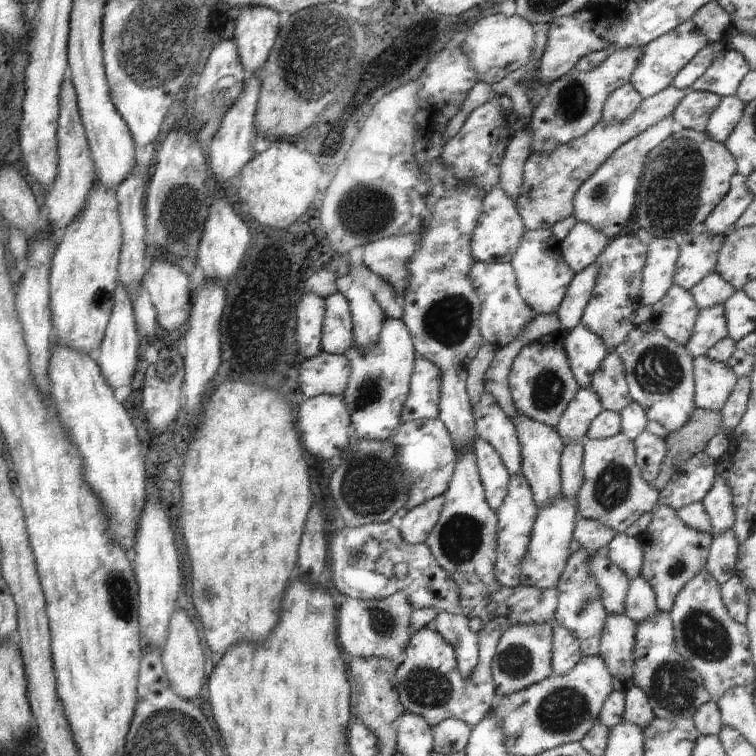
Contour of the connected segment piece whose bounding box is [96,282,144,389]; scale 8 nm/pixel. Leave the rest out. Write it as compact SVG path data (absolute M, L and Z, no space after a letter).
M118 282L116 286L114 308L110 312L110 320L106 326L105 335L100 346L100 357L96 361L100 366L100 372L106 380L106 384L114 388L120 386L130 386L134 378L134 370L138 359L144 354L144 344L142 344L142 334L136 327L136 318L134 318L133 306L124 284Z

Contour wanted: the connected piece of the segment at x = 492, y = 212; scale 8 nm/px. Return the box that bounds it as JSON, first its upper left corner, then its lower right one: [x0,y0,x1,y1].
[470,186,526,264]

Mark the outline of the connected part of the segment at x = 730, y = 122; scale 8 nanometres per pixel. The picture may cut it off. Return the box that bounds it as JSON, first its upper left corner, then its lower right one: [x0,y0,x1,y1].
[704,95,746,144]

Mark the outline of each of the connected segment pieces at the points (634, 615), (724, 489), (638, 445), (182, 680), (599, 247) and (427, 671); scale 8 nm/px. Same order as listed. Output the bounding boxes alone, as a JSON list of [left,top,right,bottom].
[[624,576,660,624],[701,474,735,536],[634,430,666,482],[161,608,205,702],[561,222,608,274],[396,622,502,729]]

